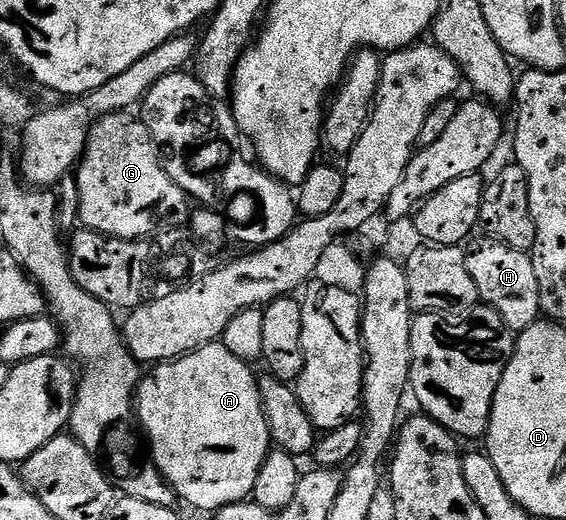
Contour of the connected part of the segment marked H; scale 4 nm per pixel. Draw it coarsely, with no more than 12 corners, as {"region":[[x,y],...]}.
{"region":[[486,235],[465,252],[480,302],[518,335],[540,320],[531,253]]}

